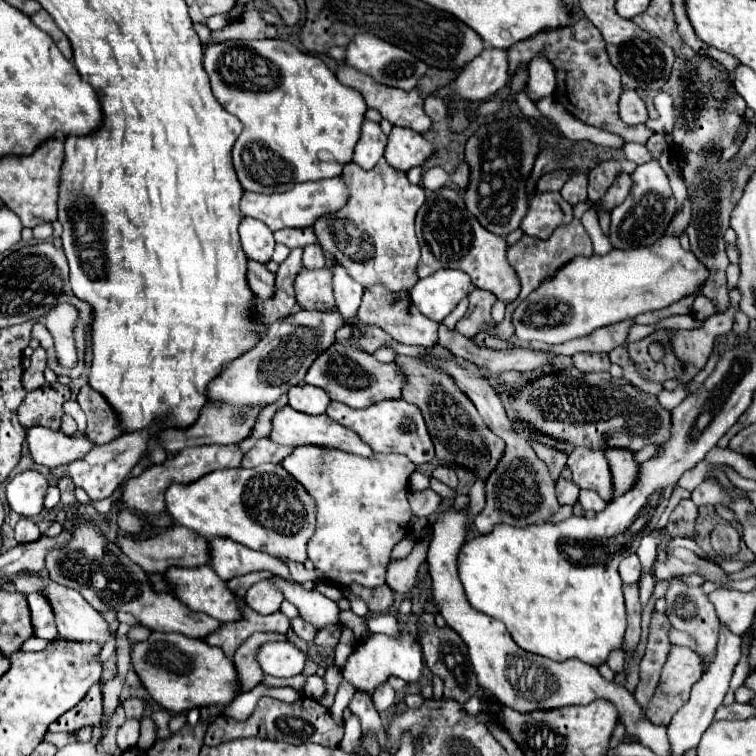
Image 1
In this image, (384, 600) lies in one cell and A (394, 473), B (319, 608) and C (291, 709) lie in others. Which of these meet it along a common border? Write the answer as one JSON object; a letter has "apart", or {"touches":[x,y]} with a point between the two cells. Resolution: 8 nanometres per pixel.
{"A":{"touches":[366,586]},"B":"apart","C":"apart"}

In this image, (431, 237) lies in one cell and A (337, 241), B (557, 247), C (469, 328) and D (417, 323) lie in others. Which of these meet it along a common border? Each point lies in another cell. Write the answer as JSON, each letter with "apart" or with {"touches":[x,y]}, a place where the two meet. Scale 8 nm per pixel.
{"A":{"touches":[416,236]},"B":{"touches":[514,271]},"C":{"touches":[486,290]},"D":"apart"}

